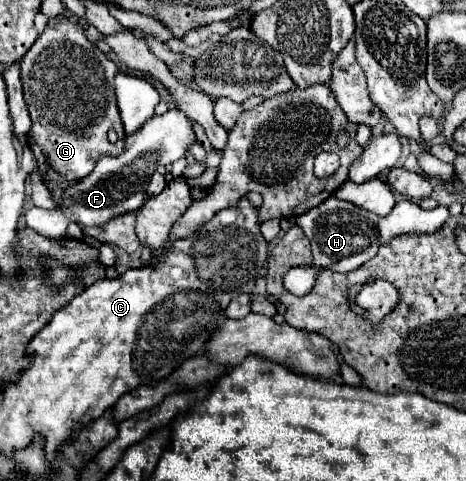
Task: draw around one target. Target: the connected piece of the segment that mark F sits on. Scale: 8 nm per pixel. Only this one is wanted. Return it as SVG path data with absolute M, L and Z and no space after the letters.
M174 108L164 116L154 116L146 122L146 126L142 126L142 130L126 138L122 154L102 154L92 174L66 186L66 192L62 192L62 202L52 210L30 208L26 212L26 226L46 238L62 238L70 222L78 222L82 226L104 226L104 222L110 222L116 216L136 212L140 208L142 176L150 176L158 164L168 166L182 158L192 142L196 142L192 120L188 120L180 110Z

